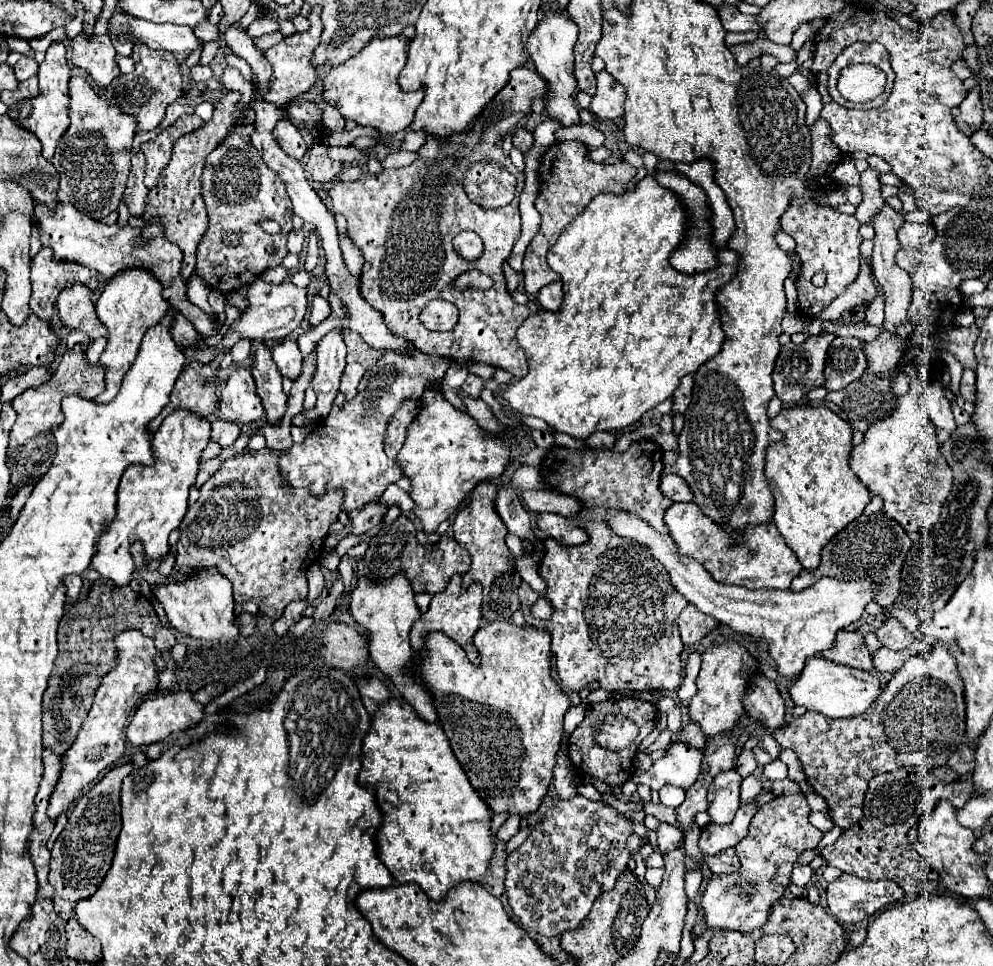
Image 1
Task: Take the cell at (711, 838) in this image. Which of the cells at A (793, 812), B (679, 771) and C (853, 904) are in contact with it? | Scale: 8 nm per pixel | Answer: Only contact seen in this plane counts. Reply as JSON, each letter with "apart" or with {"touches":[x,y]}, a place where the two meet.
{"A":{"touches":[747,829]},"B":"apart","C":"apart"}

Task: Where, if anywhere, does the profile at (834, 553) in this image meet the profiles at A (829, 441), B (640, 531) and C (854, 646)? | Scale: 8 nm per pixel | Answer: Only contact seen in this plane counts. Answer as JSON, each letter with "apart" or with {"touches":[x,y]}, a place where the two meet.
{"A":{"touches":[828,542]},"B":{"touches":[841,580]},"C":"apart"}

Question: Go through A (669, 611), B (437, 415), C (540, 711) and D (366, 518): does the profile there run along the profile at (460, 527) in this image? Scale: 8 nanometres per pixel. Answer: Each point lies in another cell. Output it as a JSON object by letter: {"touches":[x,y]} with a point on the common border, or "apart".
{"A":{"touches":[518,594]},"B":{"touches":[478,484]},"C":{"touches":[498,620]},"D":"apart"}

